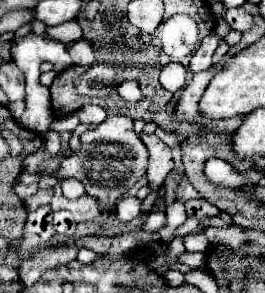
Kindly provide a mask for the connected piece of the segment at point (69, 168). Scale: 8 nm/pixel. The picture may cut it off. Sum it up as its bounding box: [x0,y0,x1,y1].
[60,116,148,204]

